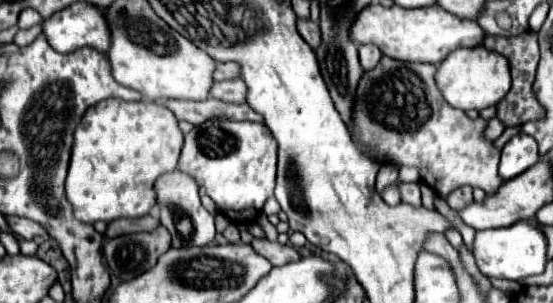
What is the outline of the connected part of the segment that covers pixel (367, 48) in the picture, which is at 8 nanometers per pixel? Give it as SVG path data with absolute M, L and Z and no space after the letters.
M366 43L366 45L360 45L360 63L362 63L362 67L364 69L368 69L368 67L374 67L378 61L380 61L380 57L382 57L382 53L380 53L380 49L374 45L374 43Z

